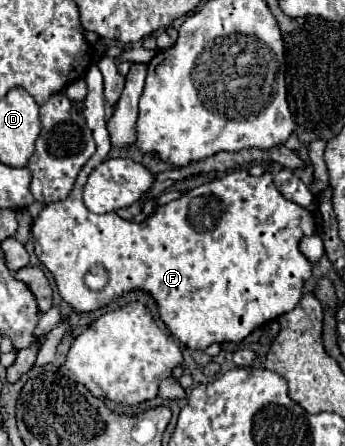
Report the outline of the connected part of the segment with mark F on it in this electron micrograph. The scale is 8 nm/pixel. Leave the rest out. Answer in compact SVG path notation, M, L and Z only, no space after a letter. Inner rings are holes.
M95 64L89 68L85 80L89 94L85 98L83 116L87 120L87 126L93 130L97 150L81 168L71 194L61 202L47 204L35 218L31 230L35 240L35 254L41 264L53 274L59 296L77 312L91 312L105 306L123 292L147 290L157 300L159 316L167 324L169 332L181 344L195 350L205 350L213 342L241 342L257 326L267 324L293 310L301 300L303 282L311 276L311 262L299 252L297 244L305 234L313 234L313 216L303 206L285 200L273 186L273 176L269 172L259 178L249 176L247 172L231 172L219 180L201 184L195 190L183 194L179 200L159 206L157 214L149 216L141 224L123 220L115 212L99 216L85 208L81 189L91 170L99 166L111 150L103 114L103 76ZM93 266L103 266L109 274L109 282L101 290L103 294L89 290L83 282L85 274Z

